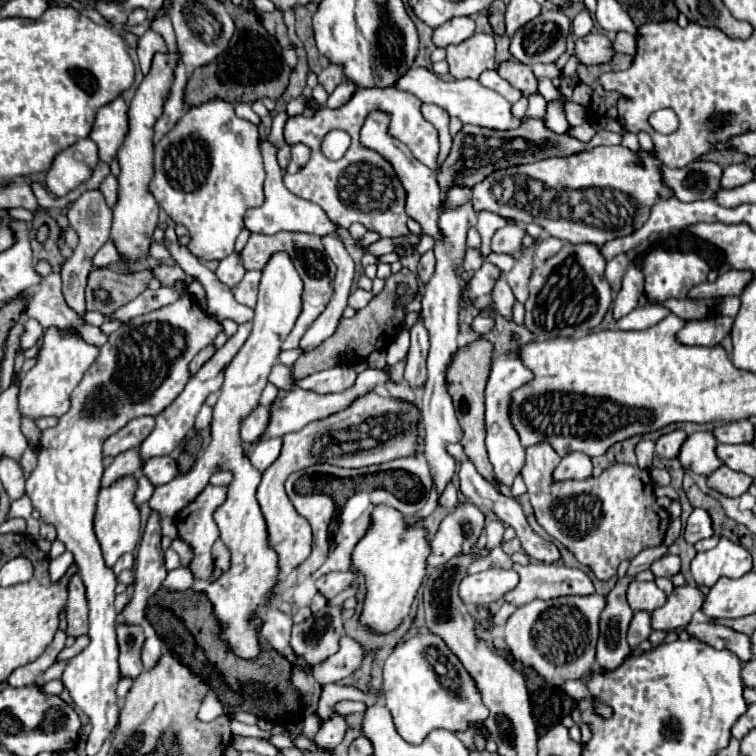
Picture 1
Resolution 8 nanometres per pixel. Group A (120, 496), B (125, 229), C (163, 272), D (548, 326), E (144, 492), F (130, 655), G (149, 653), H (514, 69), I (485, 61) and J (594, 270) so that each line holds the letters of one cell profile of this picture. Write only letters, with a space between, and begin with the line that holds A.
A
B
C
D J
E
F
G
H
I

